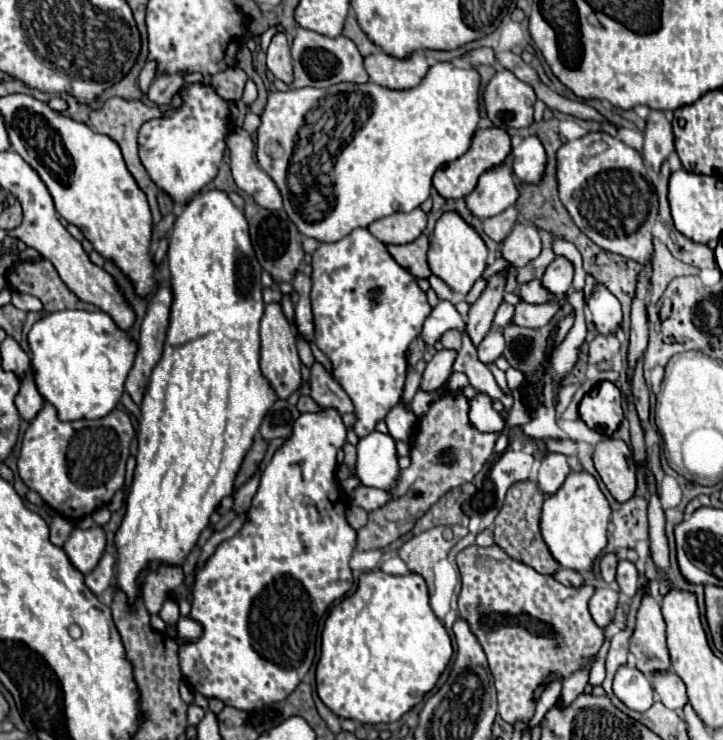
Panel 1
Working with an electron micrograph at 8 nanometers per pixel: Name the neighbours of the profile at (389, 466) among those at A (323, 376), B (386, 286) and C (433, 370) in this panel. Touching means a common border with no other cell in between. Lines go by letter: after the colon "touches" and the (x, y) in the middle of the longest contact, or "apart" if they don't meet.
A: apart
B: touches (366, 434)
C: apart

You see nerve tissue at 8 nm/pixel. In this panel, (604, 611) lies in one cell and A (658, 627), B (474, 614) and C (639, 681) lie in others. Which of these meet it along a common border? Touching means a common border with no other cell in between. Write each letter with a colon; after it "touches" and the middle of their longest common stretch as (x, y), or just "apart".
A: apart
B: touches (589, 610)
C: apart

